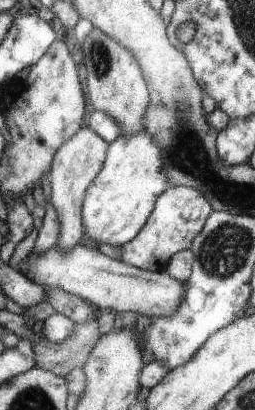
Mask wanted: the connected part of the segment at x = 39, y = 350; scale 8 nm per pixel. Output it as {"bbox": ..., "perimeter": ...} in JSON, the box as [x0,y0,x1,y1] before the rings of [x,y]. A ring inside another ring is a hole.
{"bbox":[30,314,101,377],"perimeter":[[[93,314],[85,323],[76,324],[71,335],[55,345],[47,343],[40,335],[43,321],[35,321],[31,327],[34,339],[30,342],[35,366],[61,377],[73,368],[81,368],[93,344],[101,337],[97,331],[97,318],[98,314]]]}

